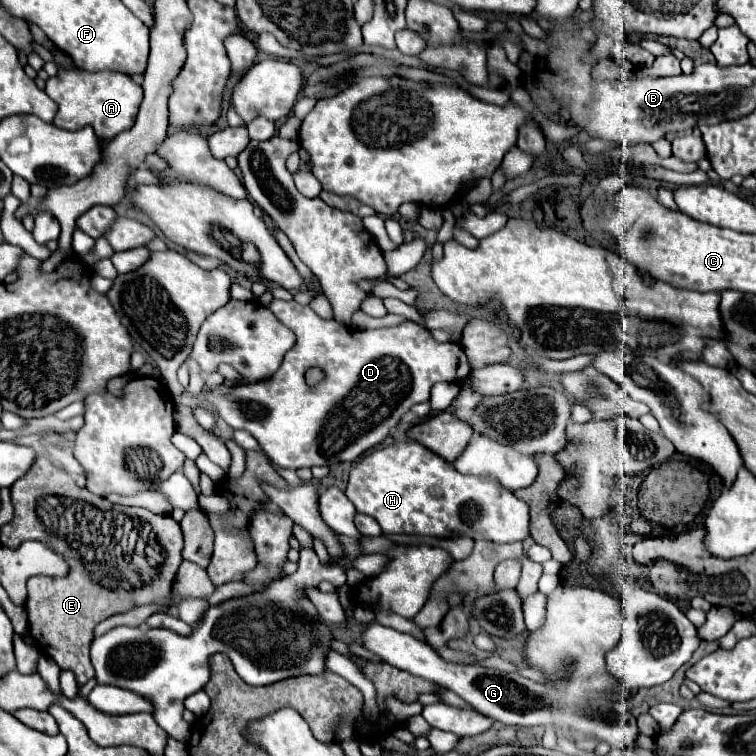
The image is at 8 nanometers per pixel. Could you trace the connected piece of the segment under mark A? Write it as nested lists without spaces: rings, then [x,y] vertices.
[[[57,66],[57,76],[47,80],[45,92],[59,106],[59,112],[53,120],[55,126],[65,130],[79,130],[89,124],[95,128],[95,134],[101,140],[113,140],[119,132],[129,130],[135,122],[141,102],[141,86],[131,76],[109,70],[85,72],[79,68]]]

